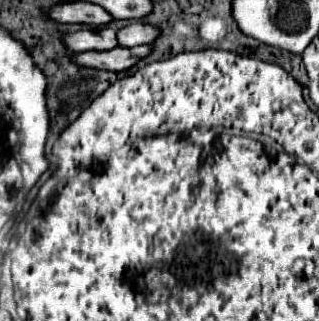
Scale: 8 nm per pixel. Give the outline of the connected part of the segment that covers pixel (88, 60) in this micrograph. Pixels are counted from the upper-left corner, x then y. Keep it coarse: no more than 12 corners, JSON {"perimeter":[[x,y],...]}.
{"perimeter":[[151,45],[131,49],[75,53],[83,67],[127,71],[147,55]]}

